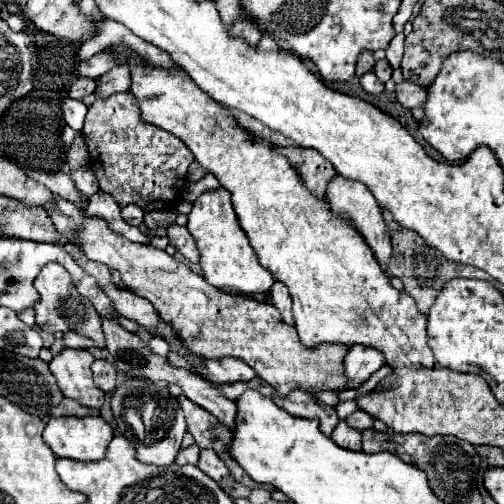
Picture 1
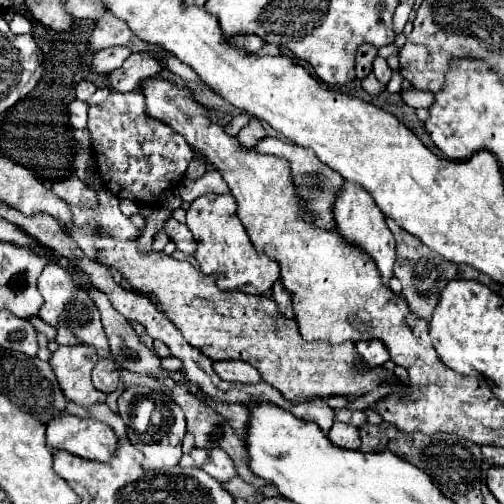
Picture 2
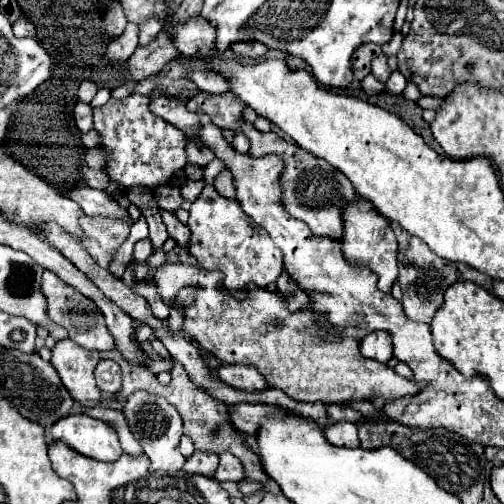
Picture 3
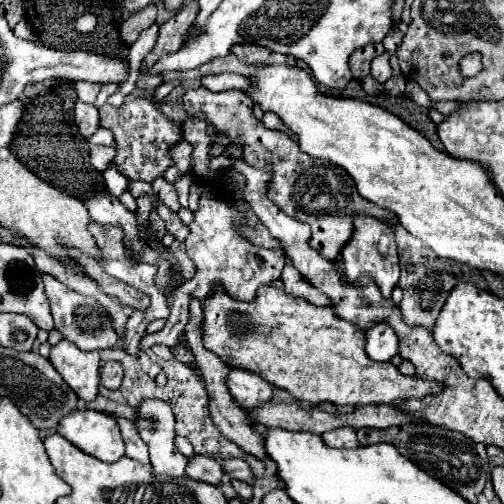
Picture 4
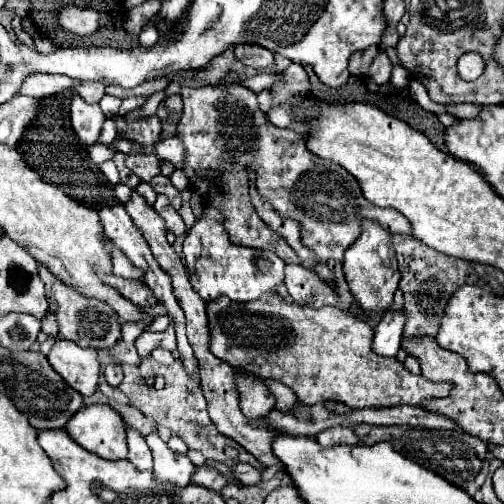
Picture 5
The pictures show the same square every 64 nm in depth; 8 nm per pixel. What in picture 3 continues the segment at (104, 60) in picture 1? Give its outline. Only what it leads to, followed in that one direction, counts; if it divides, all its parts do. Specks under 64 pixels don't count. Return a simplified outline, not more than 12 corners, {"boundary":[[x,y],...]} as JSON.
{"boundary":[[128,24],[118,40],[108,44],[104,58],[122,64],[138,46],[138,26]]}

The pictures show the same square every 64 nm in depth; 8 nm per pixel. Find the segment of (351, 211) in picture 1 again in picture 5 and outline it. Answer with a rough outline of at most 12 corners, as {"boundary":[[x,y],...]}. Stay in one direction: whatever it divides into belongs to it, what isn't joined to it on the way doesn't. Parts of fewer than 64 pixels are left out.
{"boundary":[[366,220],[344,252],[346,282],[378,320],[400,280],[392,234]]}

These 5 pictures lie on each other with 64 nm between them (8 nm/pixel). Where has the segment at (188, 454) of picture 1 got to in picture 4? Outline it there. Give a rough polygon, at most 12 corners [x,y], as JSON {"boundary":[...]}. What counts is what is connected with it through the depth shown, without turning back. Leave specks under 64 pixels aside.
{"boundary":[[198,454],[190,458],[186,474],[218,486],[222,464]]}

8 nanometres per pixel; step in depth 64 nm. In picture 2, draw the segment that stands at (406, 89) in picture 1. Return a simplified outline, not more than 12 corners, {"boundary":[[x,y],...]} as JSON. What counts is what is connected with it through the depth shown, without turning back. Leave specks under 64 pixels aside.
{"boundary":[[416,88],[402,90],[404,104],[412,108],[430,108],[432,92]]}

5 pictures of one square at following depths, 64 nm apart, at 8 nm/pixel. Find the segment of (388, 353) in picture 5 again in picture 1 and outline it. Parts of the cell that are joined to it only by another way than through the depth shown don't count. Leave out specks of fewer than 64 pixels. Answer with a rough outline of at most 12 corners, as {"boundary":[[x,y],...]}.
{"boundary":[[352,346],[344,358],[346,384],[360,388],[384,364],[368,346]]}

